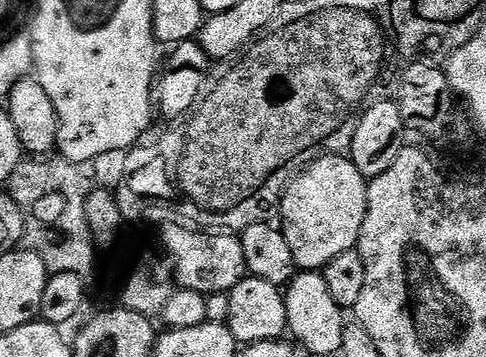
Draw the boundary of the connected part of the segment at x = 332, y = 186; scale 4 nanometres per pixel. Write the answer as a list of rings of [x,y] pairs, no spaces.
[[[344,154],[325,155],[289,180],[279,204],[279,226],[287,237],[294,264],[301,271],[320,272],[339,253],[354,250],[367,213],[369,185]]]

